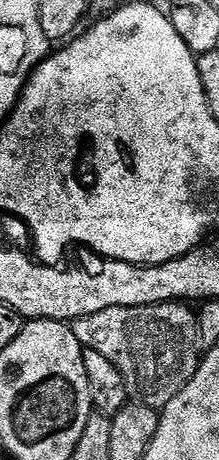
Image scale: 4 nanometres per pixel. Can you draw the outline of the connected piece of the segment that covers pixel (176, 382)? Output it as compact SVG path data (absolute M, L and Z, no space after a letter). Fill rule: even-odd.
M186 302L152 306L112 306L112 310L100 310L100 314L88 314L84 318L73 321L72 327L82 347L104 354L104 358L108 358L108 362L112 362L112 366L120 370L126 383L127 393L134 395L135 392L138 395L135 397L150 408L161 410L168 402L172 402L172 398L176 398L176 394L180 394L180 390L188 386L200 363L198 314Z

